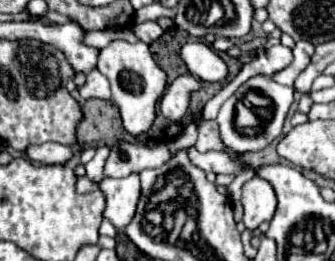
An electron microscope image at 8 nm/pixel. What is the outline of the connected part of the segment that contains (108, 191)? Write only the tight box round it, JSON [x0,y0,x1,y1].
[99,173,141,229]

